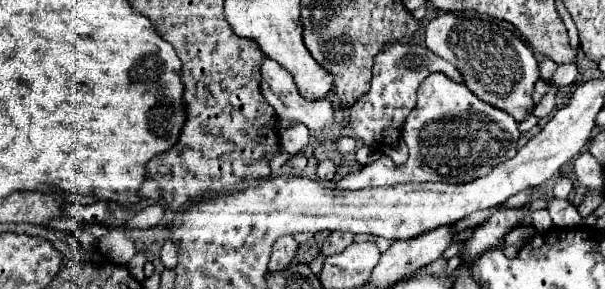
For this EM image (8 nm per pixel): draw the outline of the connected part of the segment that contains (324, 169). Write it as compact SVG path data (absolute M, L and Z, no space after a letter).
M322 160L318 164L318 178L320 180L332 180L336 176L336 166L332 160Z

